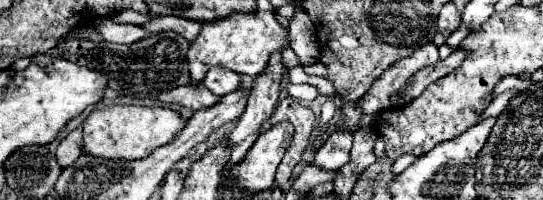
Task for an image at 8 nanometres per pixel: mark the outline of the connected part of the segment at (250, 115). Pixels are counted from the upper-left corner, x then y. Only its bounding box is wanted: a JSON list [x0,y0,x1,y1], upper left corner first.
[227,51,287,169]

